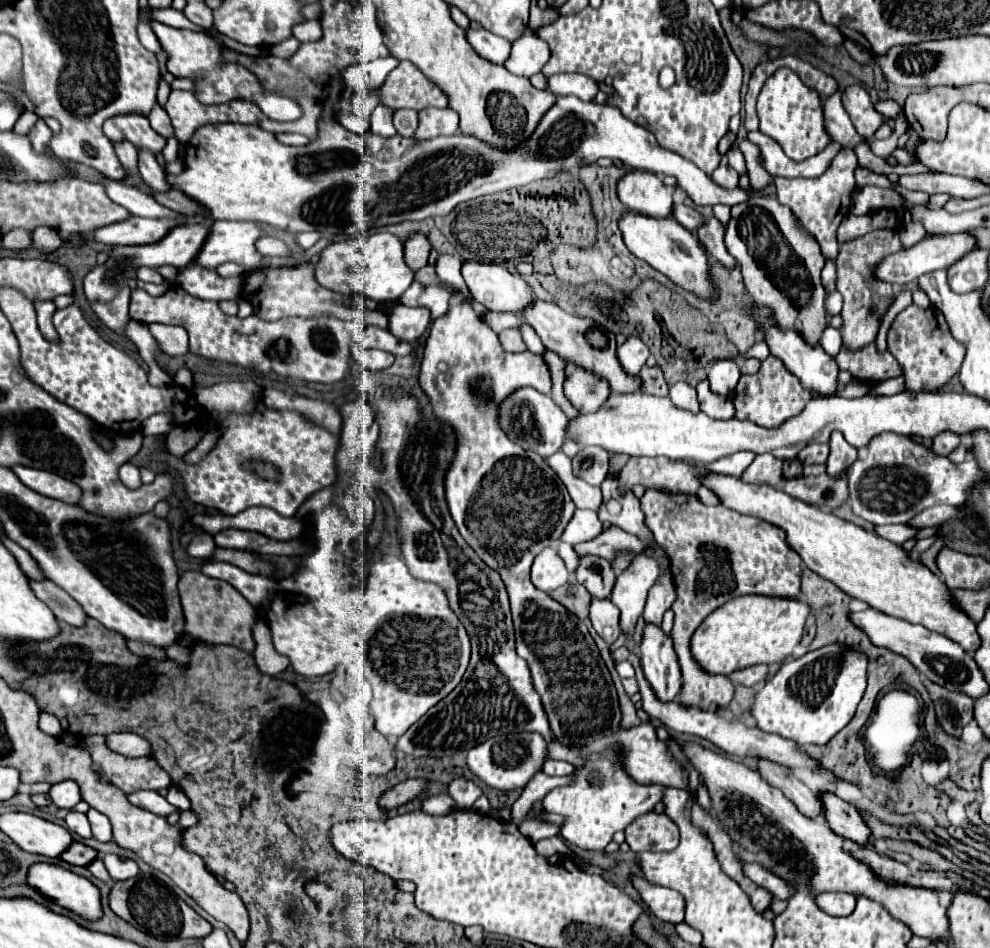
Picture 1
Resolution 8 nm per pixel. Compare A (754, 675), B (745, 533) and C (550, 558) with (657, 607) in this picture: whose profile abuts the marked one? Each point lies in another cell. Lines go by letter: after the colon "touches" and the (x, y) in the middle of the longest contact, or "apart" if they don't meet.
A: apart
B: touches (674, 588)
C: apart

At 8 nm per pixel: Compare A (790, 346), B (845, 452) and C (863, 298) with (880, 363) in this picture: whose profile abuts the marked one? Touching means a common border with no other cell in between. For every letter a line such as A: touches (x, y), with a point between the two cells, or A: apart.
A: touches (837, 363)
B: apart
C: touches (857, 349)

